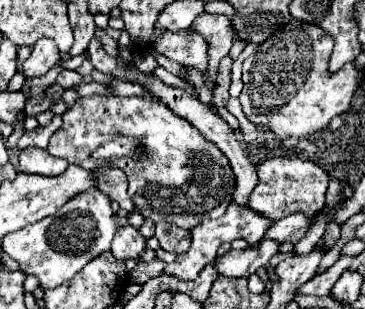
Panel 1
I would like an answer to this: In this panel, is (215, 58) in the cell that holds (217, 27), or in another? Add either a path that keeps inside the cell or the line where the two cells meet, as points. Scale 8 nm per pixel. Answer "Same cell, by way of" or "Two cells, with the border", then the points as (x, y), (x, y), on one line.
Same cell, by way of (221, 41)

